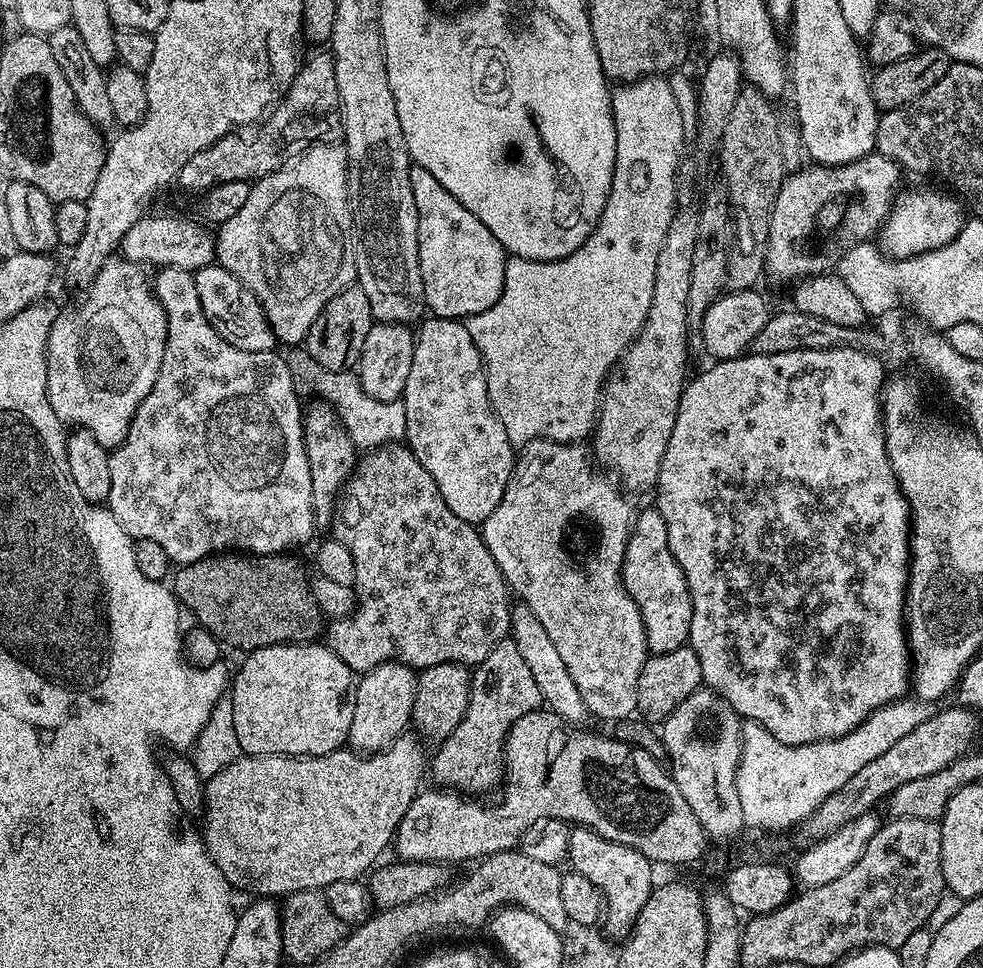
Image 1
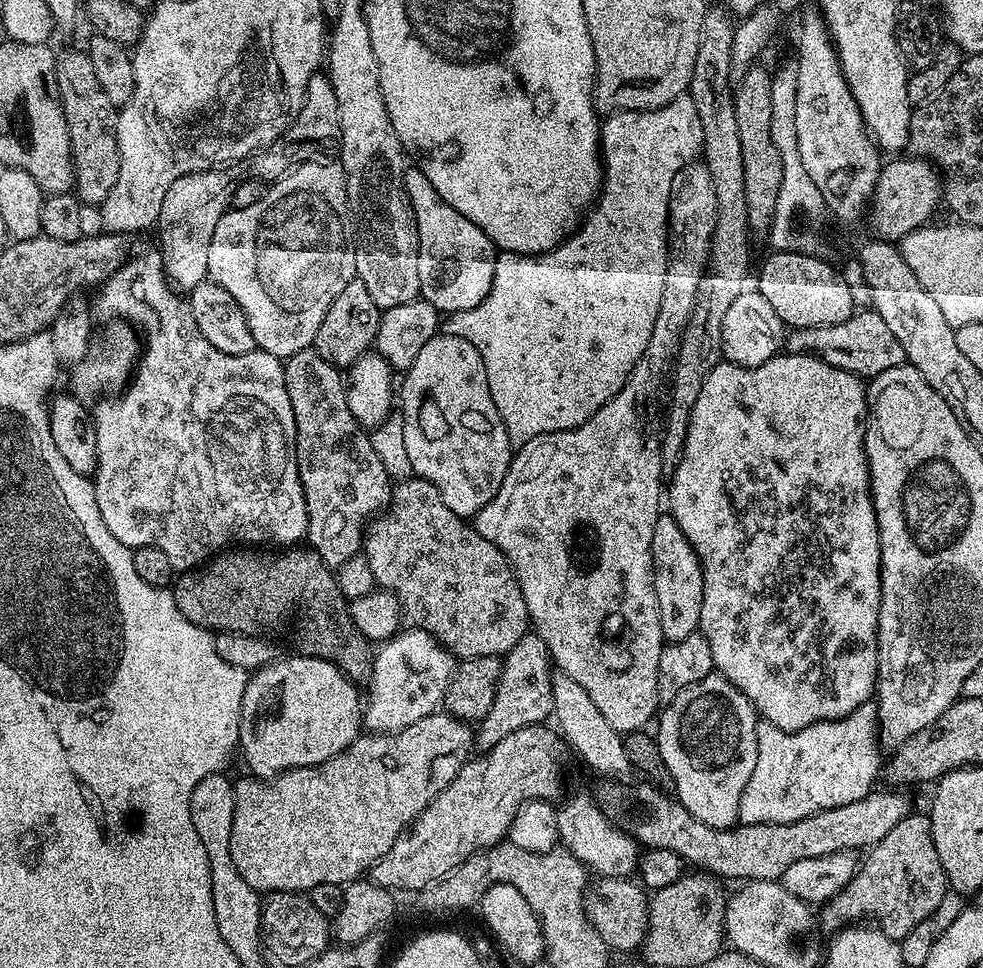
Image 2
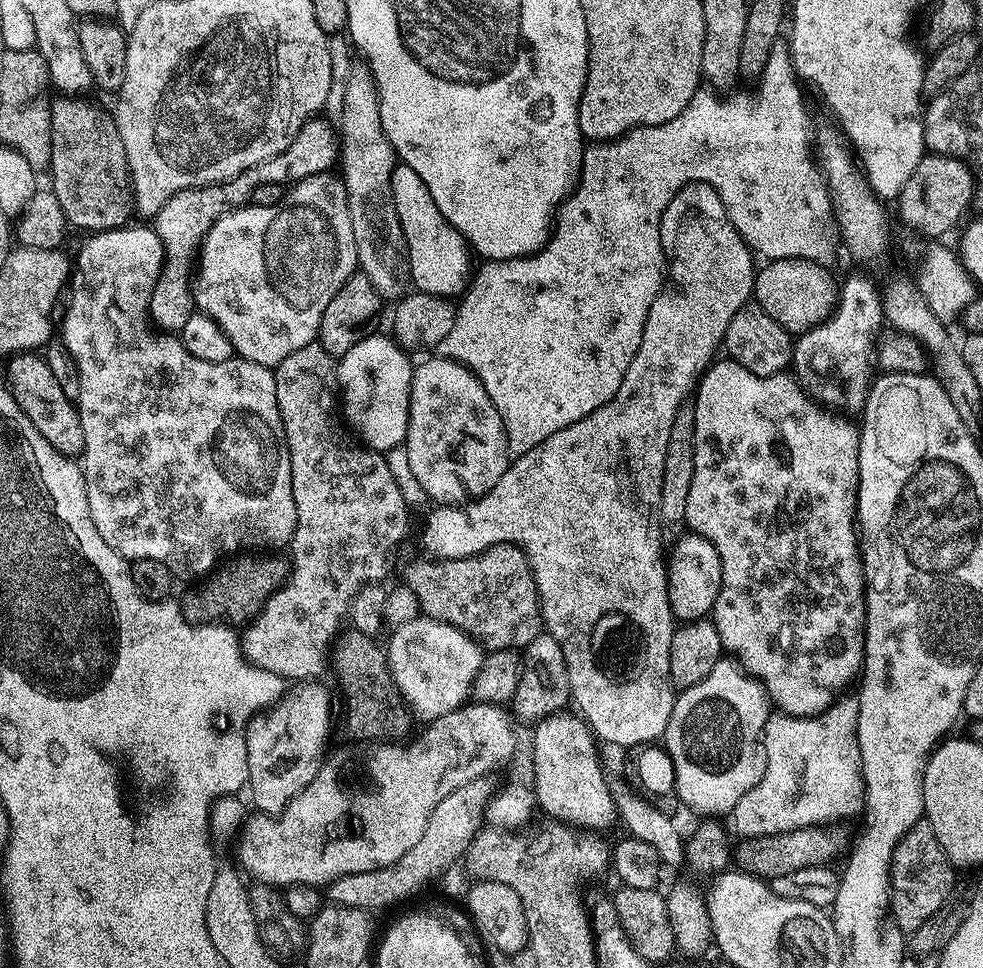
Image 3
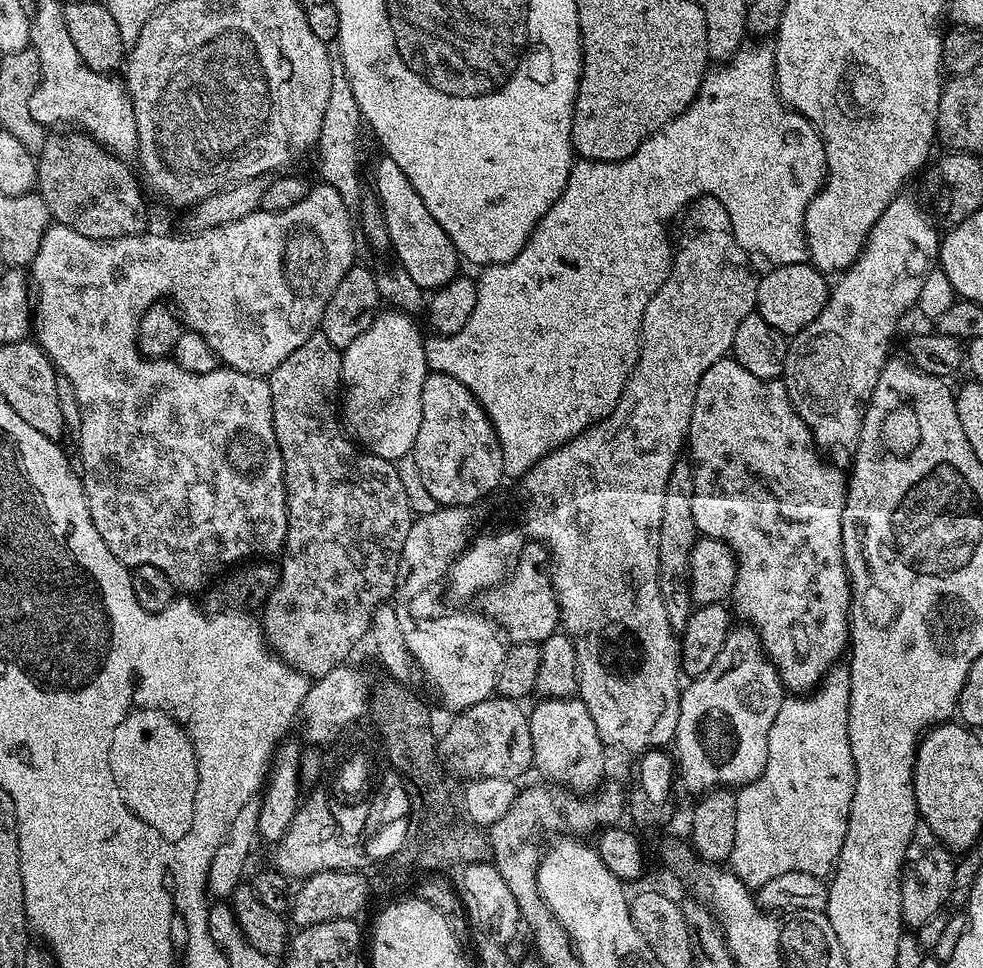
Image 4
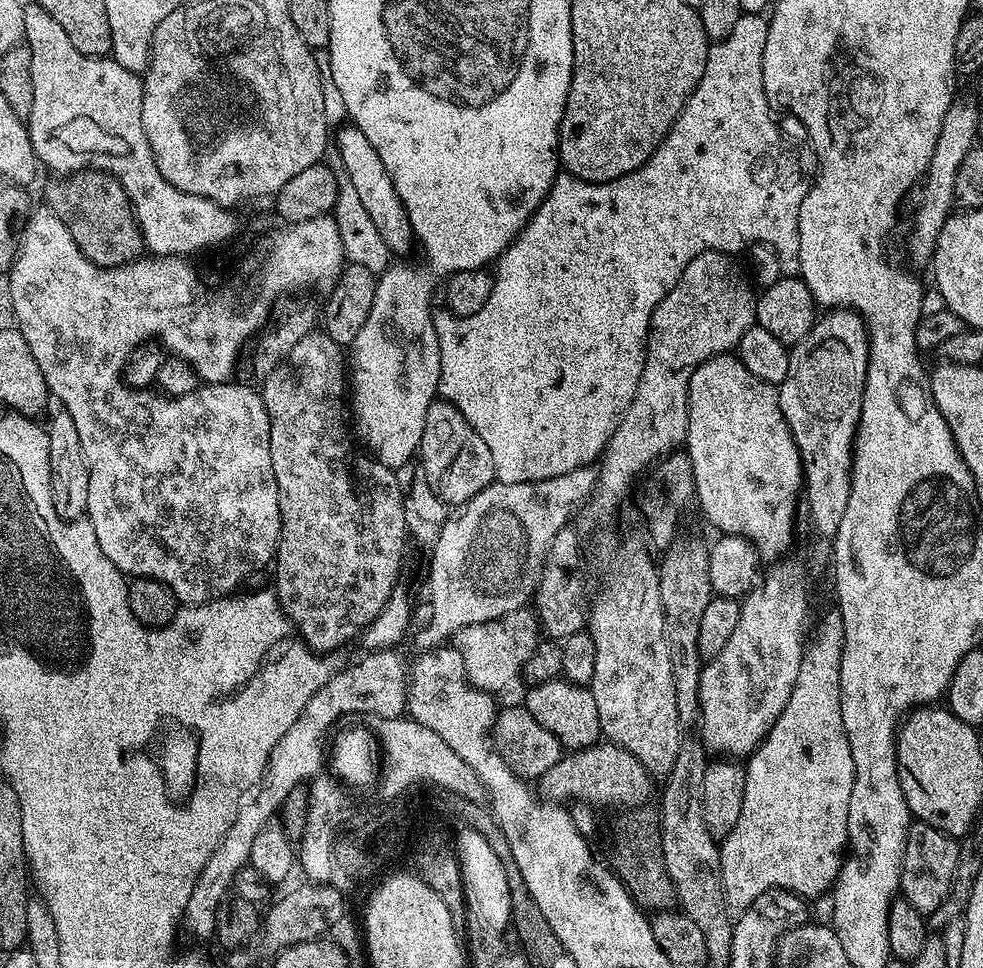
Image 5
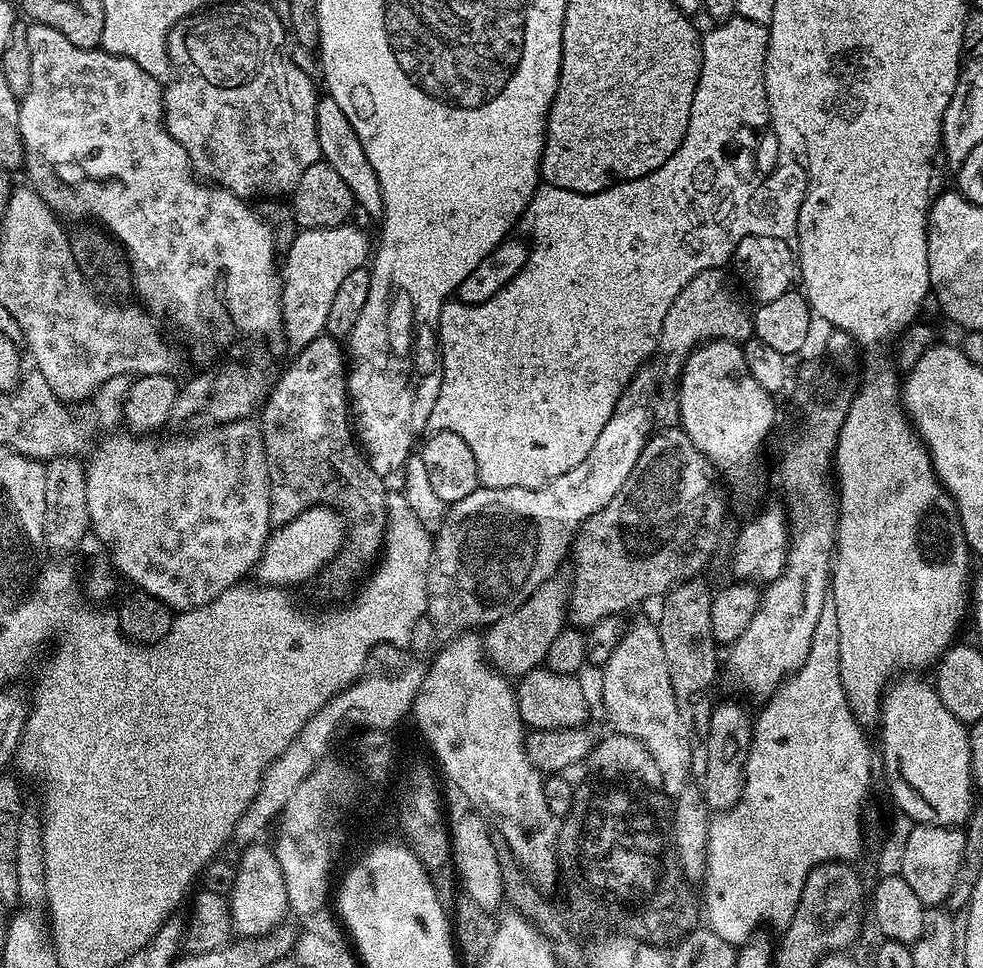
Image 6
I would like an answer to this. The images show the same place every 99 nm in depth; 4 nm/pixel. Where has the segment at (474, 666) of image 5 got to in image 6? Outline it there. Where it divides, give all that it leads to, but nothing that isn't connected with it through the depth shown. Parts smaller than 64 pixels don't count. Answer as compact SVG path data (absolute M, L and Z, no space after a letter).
M559 579L547 580L522 606L518 606L510 614L498 618L498 622L487 625L486 631L482 636L484 654L489 664L498 671L503 672L509 678L519 678L525 676L530 670L541 667L548 659L550 642L558 638L558 634L566 627L566 588L559 584Z

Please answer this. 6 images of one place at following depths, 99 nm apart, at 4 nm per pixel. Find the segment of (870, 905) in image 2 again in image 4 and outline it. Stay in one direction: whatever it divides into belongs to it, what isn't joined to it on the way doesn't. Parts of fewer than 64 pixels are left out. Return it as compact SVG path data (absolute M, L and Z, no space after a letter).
M923 822L917 823L910 846L904 859L904 873L900 875L900 901L902 902L903 923L909 929L920 928L930 918L945 911L944 903L952 896L952 883L956 860L953 853L940 841L938 834Z

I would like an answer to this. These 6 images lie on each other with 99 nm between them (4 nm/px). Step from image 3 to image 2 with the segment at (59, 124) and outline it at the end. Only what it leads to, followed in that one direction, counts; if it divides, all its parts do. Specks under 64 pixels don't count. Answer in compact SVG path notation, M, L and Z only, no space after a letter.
M61 51L56 58L56 81L66 126L70 130L70 150L76 175L74 195L81 205L99 206L104 203L110 190L114 190L120 173L120 155L116 137L118 110L102 91L87 51L64 53Z

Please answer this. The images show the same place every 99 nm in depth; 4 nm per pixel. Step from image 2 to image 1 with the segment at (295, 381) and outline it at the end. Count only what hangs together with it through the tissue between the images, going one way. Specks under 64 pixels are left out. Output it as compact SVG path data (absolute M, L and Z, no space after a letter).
M314 402L310 408L305 407L302 415L304 418L304 445L306 458L310 462L310 482L312 483L312 505L316 511L317 529L331 525L334 520L334 509L338 497L345 484L355 473L358 463L358 449L353 444L350 434L340 424L337 414L323 402Z

